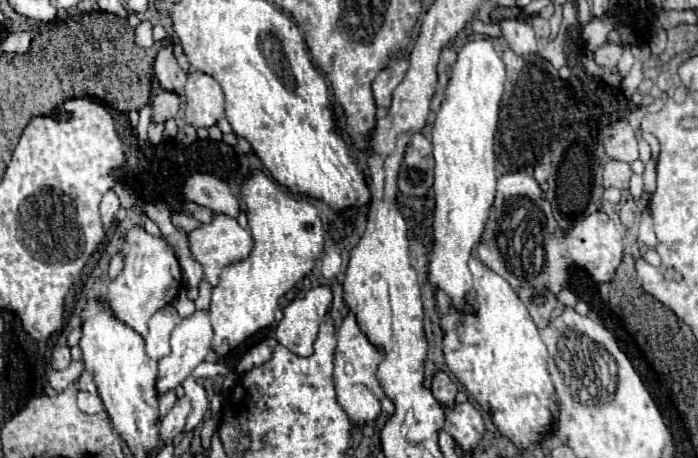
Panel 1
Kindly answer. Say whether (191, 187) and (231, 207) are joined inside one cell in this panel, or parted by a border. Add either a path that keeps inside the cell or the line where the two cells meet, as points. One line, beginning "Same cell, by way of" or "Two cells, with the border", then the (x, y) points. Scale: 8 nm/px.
Same cell, by way of (208, 184), (220, 197)

